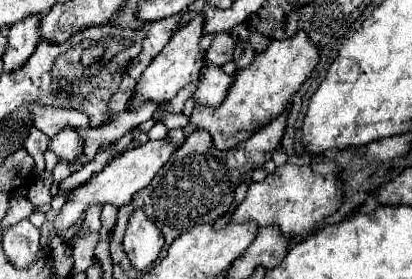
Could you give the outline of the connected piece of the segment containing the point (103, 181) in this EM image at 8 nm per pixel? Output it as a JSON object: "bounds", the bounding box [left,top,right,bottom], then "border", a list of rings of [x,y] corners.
{"bounds":[55,128,185,236],"border":[[[179,128],[179,130],[171,130],[167,138],[163,138],[163,140],[149,140],[147,144],[137,146],[137,148],[133,148],[133,150],[127,150],[127,152],[123,152],[119,158],[111,160],[99,174],[93,174],[85,184],[77,186],[75,190],[71,190],[71,192],[67,194],[67,202],[61,206],[61,210],[59,210],[57,216],[55,216],[55,232],[57,232],[59,236],[65,236],[65,232],[67,232],[69,228],[73,228],[77,222],[81,222],[83,216],[85,216],[85,212],[87,212],[91,206],[95,206],[95,204],[99,204],[99,206],[111,204],[111,206],[115,206],[115,208],[121,208],[121,206],[125,206],[127,202],[131,202],[133,194],[135,194],[137,190],[145,188],[145,186],[153,180],[153,176],[155,176],[155,174],[161,170],[161,166],[169,160],[169,156],[175,152],[175,148],[183,144],[183,140],[185,140],[185,134],[183,134],[181,128]]]}

